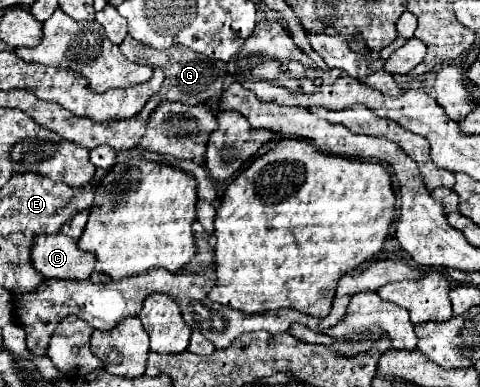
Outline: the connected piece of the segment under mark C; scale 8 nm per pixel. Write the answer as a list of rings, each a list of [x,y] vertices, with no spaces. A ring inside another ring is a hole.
[[[36,235],[32,241],[32,265],[46,279],[78,279],[78,281],[112,281],[94,269],[96,257],[80,251],[76,241],[56,235]]]

